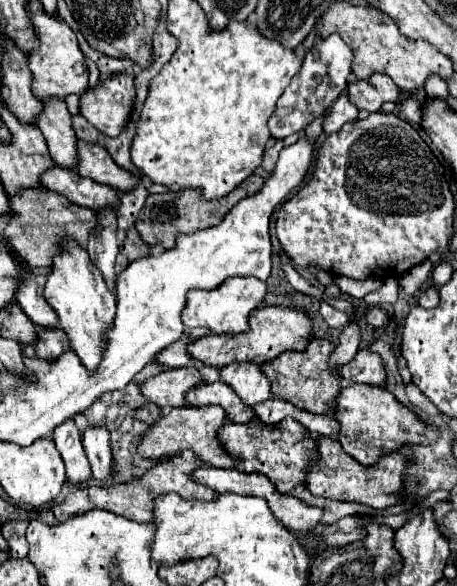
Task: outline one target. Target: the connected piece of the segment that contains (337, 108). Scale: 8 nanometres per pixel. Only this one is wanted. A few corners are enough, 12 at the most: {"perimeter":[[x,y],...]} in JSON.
{"perimeter":[[343,92],[325,112],[325,134],[357,118],[357,108]]}

